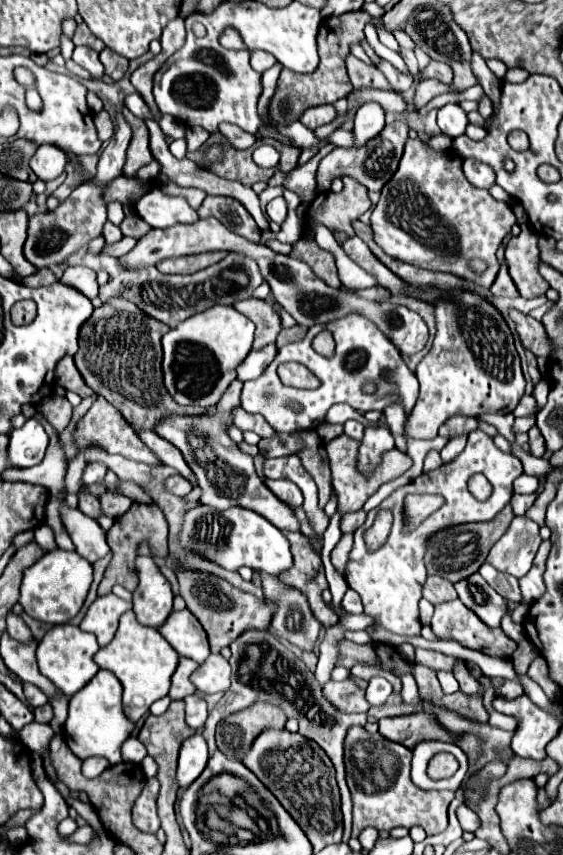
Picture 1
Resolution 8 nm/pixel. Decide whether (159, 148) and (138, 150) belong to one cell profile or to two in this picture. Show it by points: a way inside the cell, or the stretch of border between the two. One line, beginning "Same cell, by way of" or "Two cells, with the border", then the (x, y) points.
Two cells, with the border (144, 120), (145, 125), (147, 126), (147, 129), (150, 133), (150, 148), (151, 153), (153, 153), (154, 159)

